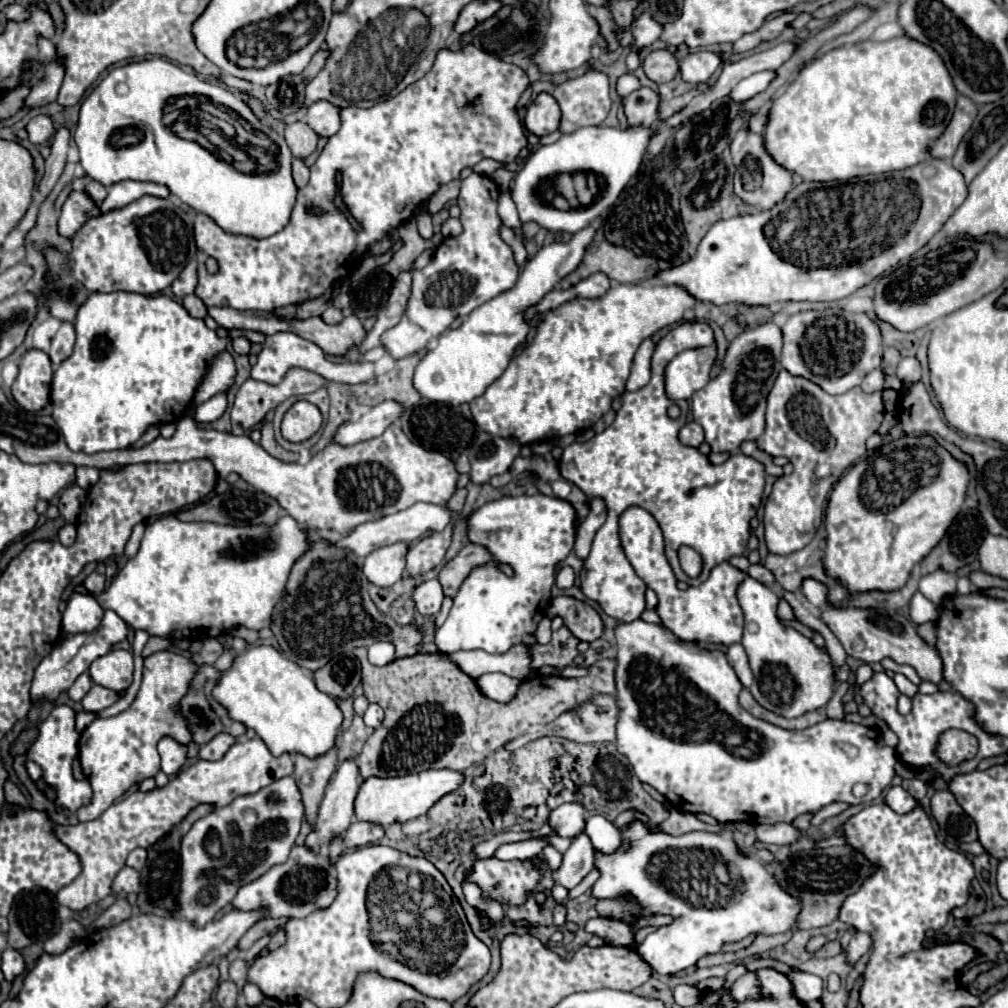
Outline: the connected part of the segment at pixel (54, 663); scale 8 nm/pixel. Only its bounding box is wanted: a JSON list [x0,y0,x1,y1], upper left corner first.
[32,610,128,702]

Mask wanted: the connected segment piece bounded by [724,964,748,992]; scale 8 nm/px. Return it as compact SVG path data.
M736 964L736 966L724 976L724 990L728 992L728 990L732 988L732 984L734 984L742 974L746 974L746 972L748 972L748 968L746 968L744 964Z

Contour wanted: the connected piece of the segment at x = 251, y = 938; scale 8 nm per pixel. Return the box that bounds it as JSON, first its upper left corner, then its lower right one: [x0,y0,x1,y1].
[238,918,288,950]

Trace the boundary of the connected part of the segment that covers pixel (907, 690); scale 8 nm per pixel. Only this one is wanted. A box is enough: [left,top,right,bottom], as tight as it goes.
[894,674,918,698]

